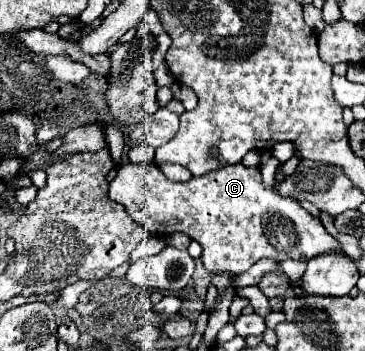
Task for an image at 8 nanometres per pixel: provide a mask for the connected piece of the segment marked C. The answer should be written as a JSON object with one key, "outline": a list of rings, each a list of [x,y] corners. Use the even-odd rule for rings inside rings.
{"outline":[[[128,163],[118,169],[118,175],[110,183],[108,195],[112,201],[120,203],[126,213],[136,221],[142,223],[150,235],[168,237],[172,233],[184,233],[190,239],[202,245],[202,265],[206,271],[226,271],[226,273],[244,273],[262,257],[272,257],[276,261],[284,259],[310,259],[314,255],[326,251],[338,251],[338,241],[326,233],[320,219],[312,217],[306,209],[300,207],[298,201],[282,197],[276,193],[274,187],[262,183],[262,175],[258,167],[244,167],[242,163],[224,165],[214,171],[204,173],[202,177],[192,177],[190,181],[178,183],[164,177],[164,173],[154,165],[136,165]]]}

